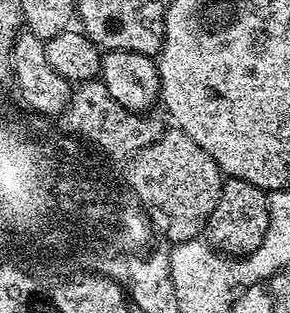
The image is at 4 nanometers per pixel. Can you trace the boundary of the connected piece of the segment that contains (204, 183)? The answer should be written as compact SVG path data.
M177 129L163 130L156 142L129 160L128 166L125 182L138 196L153 230L162 234L167 244L187 243L205 232L208 217L220 201L224 176L216 161L192 137Z

